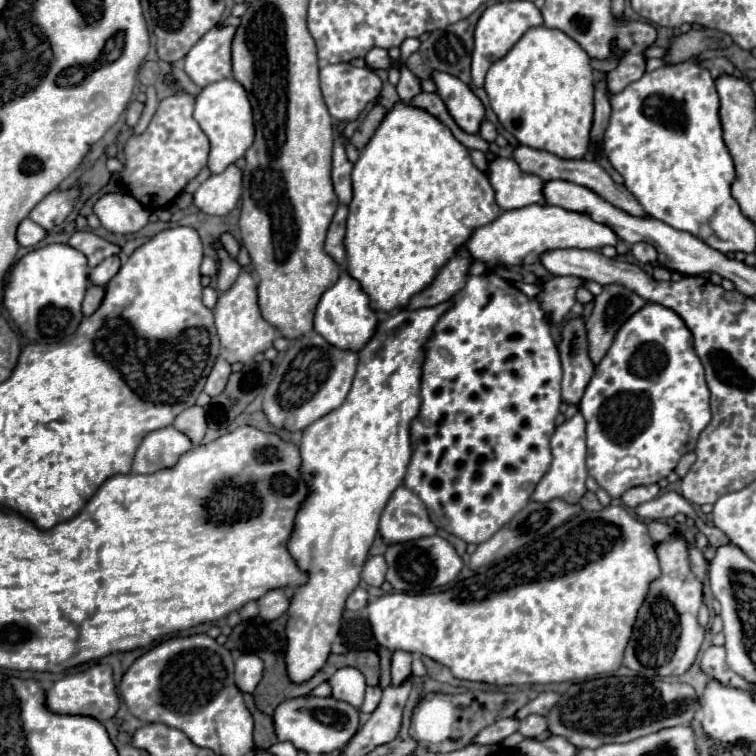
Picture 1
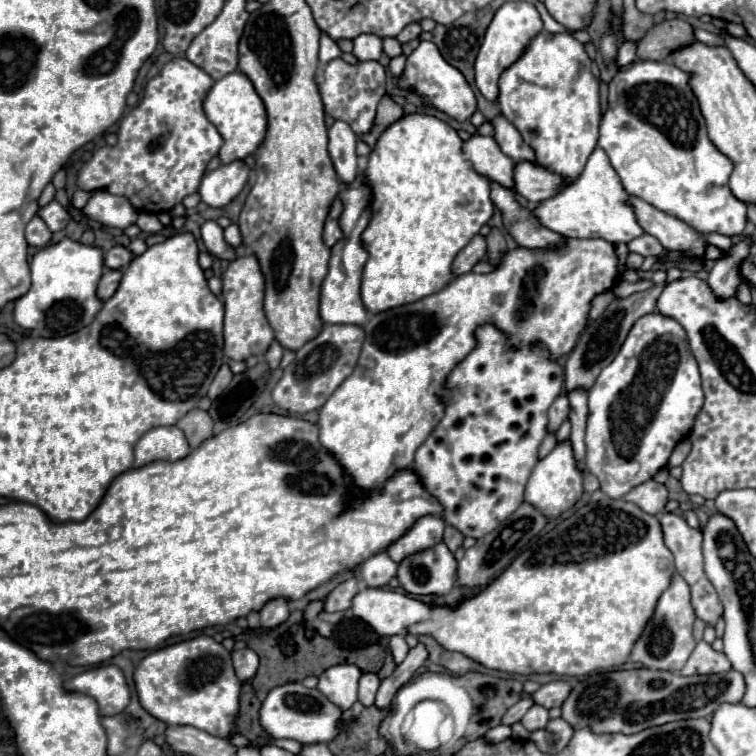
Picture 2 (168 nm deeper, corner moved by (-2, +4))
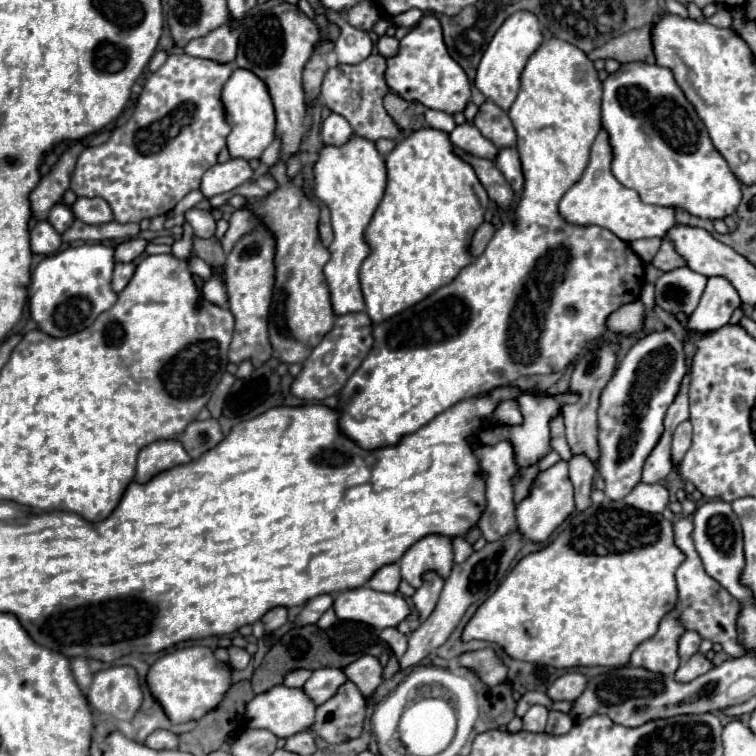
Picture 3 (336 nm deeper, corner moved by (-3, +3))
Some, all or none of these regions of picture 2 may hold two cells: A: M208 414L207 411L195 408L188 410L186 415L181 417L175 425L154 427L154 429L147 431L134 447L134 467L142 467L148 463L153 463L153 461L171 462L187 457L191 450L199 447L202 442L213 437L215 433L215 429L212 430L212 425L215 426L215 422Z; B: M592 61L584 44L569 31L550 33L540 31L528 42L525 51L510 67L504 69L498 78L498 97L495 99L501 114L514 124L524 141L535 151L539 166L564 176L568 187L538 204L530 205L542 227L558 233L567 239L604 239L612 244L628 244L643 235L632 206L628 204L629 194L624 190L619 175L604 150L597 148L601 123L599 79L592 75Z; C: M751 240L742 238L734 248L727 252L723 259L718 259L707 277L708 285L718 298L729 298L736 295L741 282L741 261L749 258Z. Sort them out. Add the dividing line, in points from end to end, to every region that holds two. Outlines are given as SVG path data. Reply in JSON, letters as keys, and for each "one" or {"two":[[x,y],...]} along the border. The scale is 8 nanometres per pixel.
{"A":{"two":[[175,425],[181,430],[191,449]]},"B":{"two":[[596,147],[587,158],[581,173],[569,182]]},"C":"one"}

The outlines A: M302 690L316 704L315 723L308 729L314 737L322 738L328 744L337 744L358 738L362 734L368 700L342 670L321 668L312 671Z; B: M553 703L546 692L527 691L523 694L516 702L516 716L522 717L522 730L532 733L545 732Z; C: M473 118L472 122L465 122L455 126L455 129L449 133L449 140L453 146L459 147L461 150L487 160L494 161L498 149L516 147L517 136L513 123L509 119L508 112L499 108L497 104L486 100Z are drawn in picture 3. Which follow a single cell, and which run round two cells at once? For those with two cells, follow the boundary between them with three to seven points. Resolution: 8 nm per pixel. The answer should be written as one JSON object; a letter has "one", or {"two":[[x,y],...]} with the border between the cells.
{"A":{"two":[[348,679],[330,698],[316,706]]},"B":{"two":[[549,709],[544,705],[534,704],[522,717]]},"C":{"two":[[472,122],[485,136],[497,149]]}}

